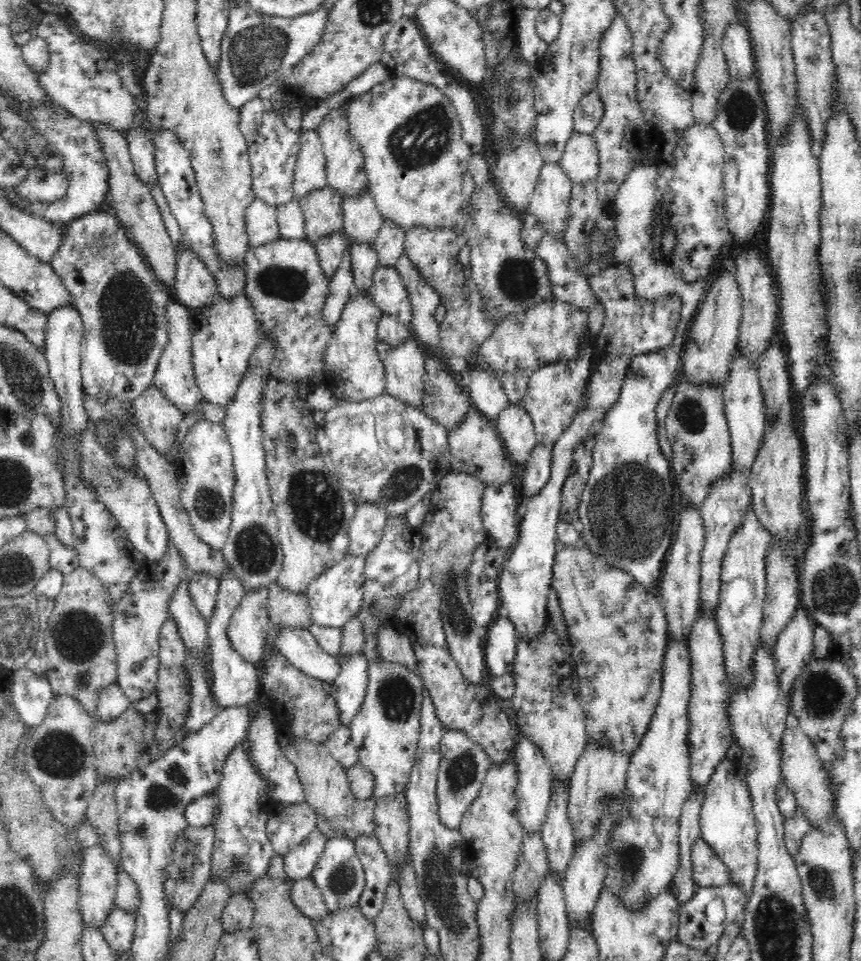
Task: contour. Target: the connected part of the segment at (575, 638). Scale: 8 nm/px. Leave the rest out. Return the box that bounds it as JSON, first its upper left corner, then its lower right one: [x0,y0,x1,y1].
[552,544,667,754]

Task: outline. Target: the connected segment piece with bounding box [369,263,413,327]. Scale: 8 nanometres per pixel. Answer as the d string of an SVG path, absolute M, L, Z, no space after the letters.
M378 263L369 293L382 314L396 316L410 327L413 317L411 300L396 267Z

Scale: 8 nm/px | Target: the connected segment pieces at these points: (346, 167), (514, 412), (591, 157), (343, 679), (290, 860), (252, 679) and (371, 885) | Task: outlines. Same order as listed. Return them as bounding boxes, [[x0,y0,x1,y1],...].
[[315,102,368,199],[493,403,537,470],[560,132,599,183],[333,653,369,727],[285,829,328,881],[207,563,261,709],[353,836,391,922]]

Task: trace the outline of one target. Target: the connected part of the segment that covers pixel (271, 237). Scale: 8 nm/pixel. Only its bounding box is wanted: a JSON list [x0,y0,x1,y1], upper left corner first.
[246,197,280,247]

